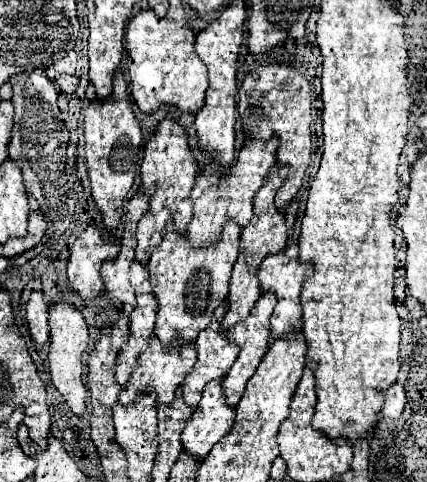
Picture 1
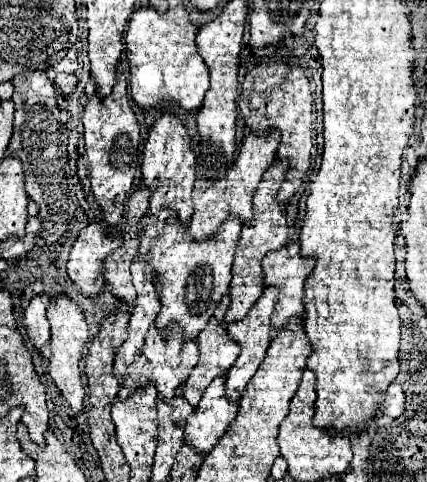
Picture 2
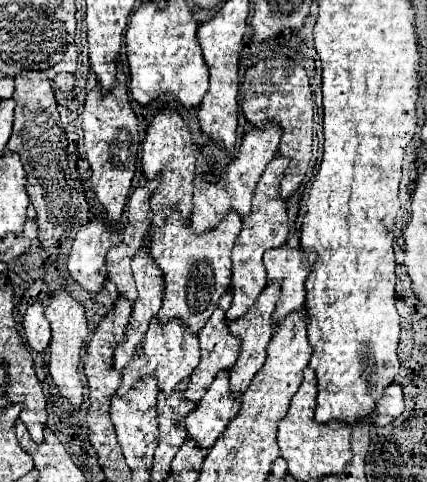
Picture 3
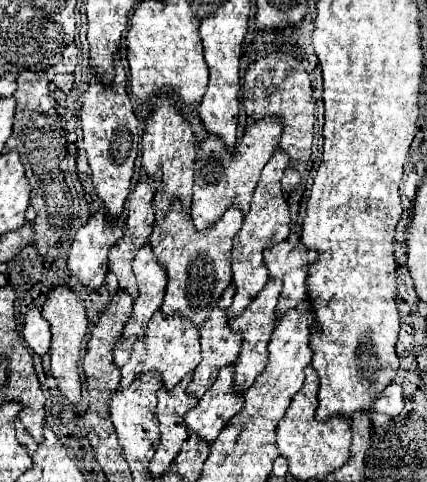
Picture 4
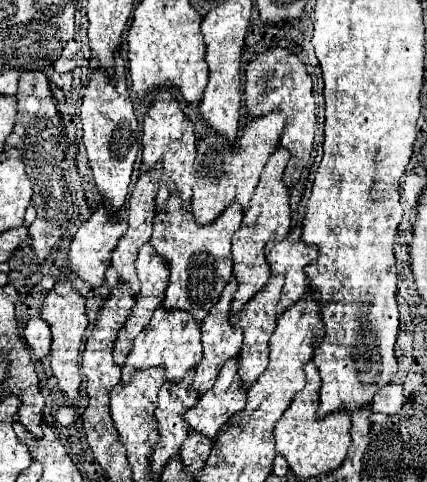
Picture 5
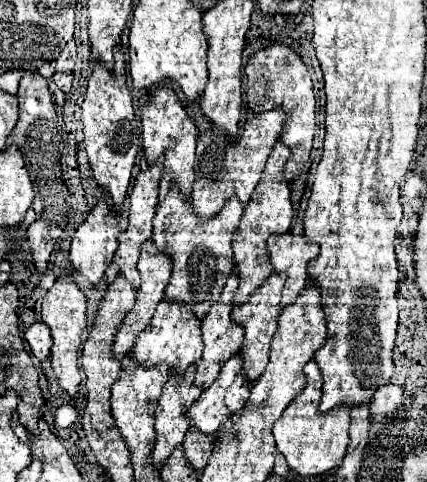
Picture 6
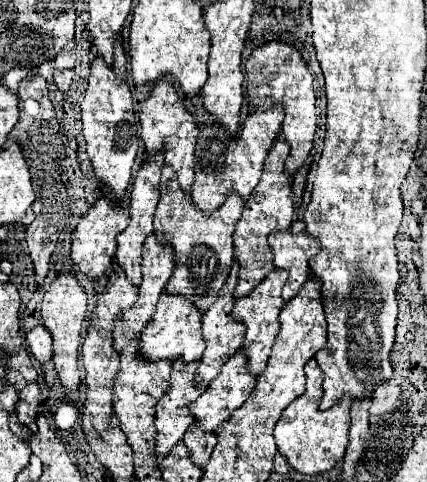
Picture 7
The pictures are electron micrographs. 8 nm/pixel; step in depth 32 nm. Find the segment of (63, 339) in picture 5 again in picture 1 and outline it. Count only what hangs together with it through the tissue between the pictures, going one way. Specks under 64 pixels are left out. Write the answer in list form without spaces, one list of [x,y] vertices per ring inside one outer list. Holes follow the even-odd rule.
[[[56,302],[48,310],[48,322],[50,322],[50,352],[48,352],[48,364],[50,364],[50,376],[58,392],[64,396],[66,404],[76,416],[82,416],[86,412],[86,386],[82,382],[82,354],[88,346],[88,330],[82,314],[66,304]]]

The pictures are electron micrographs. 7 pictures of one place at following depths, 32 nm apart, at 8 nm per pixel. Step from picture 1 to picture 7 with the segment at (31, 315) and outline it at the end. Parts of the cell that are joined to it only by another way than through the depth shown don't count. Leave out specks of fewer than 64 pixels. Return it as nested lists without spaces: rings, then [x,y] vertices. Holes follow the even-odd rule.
[[[42,324],[34,326],[28,334],[26,334],[26,342],[30,346],[30,352],[34,354],[34,358],[38,362],[46,362],[52,358],[52,338],[48,328],[44,328]]]

